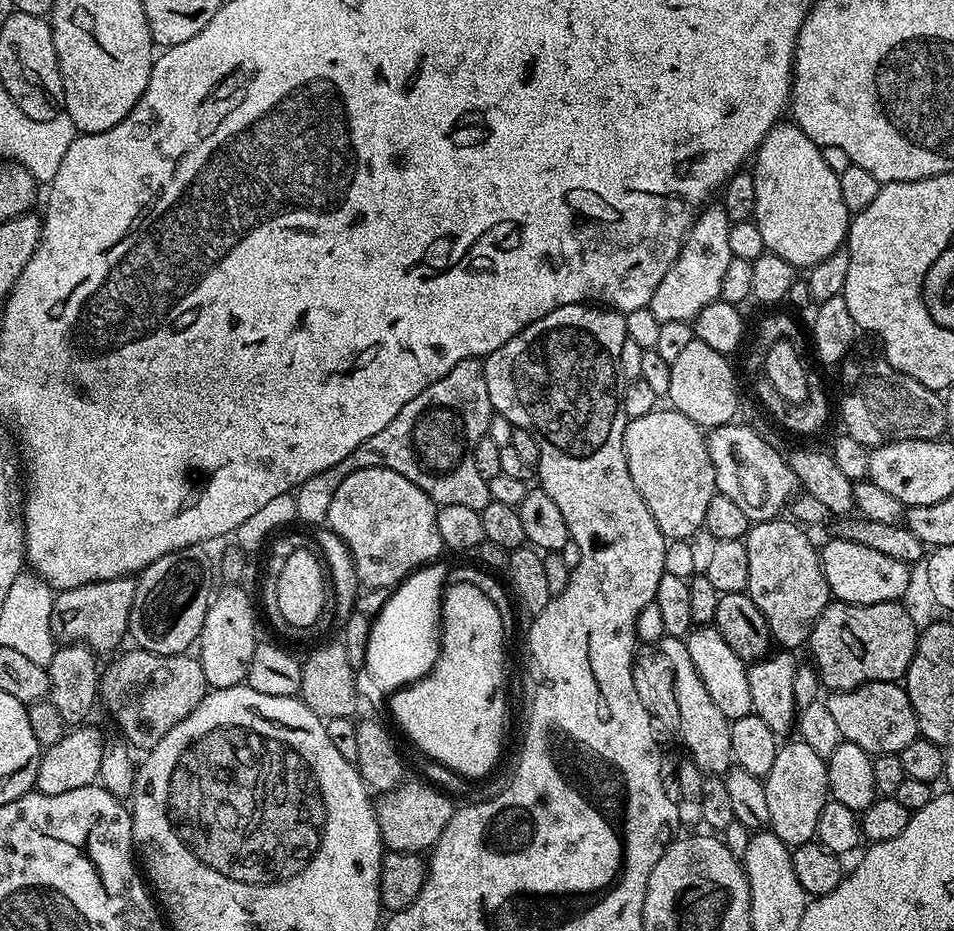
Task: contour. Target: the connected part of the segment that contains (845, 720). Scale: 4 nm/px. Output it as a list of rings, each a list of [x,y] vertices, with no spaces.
[[[871,680],[845,692],[832,692],[826,703],[838,725],[841,737],[854,746],[862,746],[869,754],[899,753],[920,736],[908,692],[903,683],[891,680]]]

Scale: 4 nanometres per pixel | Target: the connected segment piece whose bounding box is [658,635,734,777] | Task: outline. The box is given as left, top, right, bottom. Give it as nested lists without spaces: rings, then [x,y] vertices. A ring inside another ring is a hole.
[[[665,635],[658,644],[658,649],[668,668],[672,671],[670,685],[679,709],[681,728],[678,736],[684,739],[684,748],[688,751],[687,759],[696,764],[698,770],[709,777],[723,777],[733,767],[732,747],[730,746],[730,730],[732,725],[710,702],[710,694],[706,694],[706,686],[702,686],[702,678],[698,678],[698,670],[694,670],[694,661],[690,658],[687,643],[681,637]]]

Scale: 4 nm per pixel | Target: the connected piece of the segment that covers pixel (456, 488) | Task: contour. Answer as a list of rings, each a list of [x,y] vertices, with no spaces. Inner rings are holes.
[[[479,359],[460,360],[458,366],[454,366],[454,370],[438,378],[438,382],[428,384],[426,390],[418,394],[418,398],[406,402],[406,406],[398,410],[398,418],[394,418],[390,426],[378,430],[374,438],[366,438],[366,442],[362,442],[358,450],[354,450],[354,454],[346,454],[342,462],[322,470],[322,474],[314,474],[314,478],[306,478],[306,482],[298,485],[294,492],[296,520],[304,524],[323,525],[328,518],[330,502],[334,499],[334,490],[338,490],[338,486],[342,486],[342,481],[350,478],[354,470],[367,468],[389,468],[402,474],[402,478],[410,478],[410,482],[414,482],[414,486],[423,490],[437,506],[449,504],[482,511],[493,498],[488,489],[488,481],[482,478],[482,474],[478,474],[478,462],[473,449],[483,436],[489,435],[488,427],[491,426],[492,420],[494,421],[494,413],[490,402],[490,390],[486,386],[483,363]]]

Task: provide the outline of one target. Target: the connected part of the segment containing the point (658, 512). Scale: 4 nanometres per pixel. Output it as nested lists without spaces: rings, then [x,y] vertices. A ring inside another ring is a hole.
[[[660,406],[655,412],[629,419],[624,428],[624,453],[630,478],[638,494],[642,494],[642,502],[646,502],[650,514],[654,514],[654,522],[658,522],[658,530],[662,530],[662,534],[669,541],[691,541],[692,535],[703,529],[706,506],[710,506],[710,498],[717,495],[714,462],[710,462],[705,433],[694,422],[690,422],[686,414],[668,406]]]

